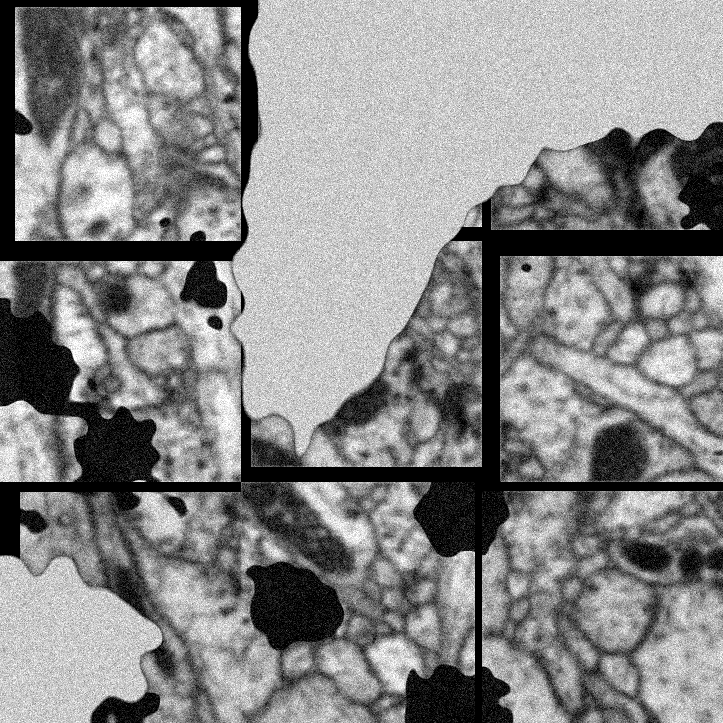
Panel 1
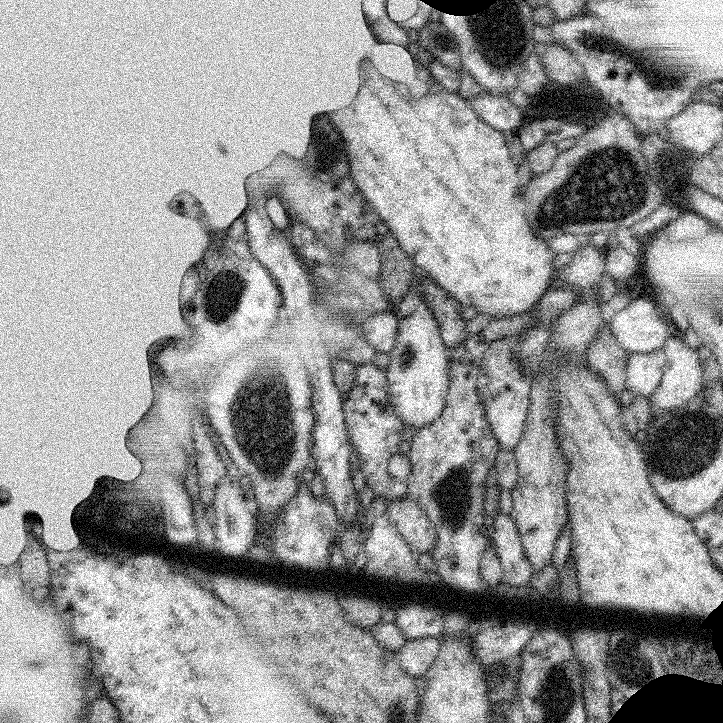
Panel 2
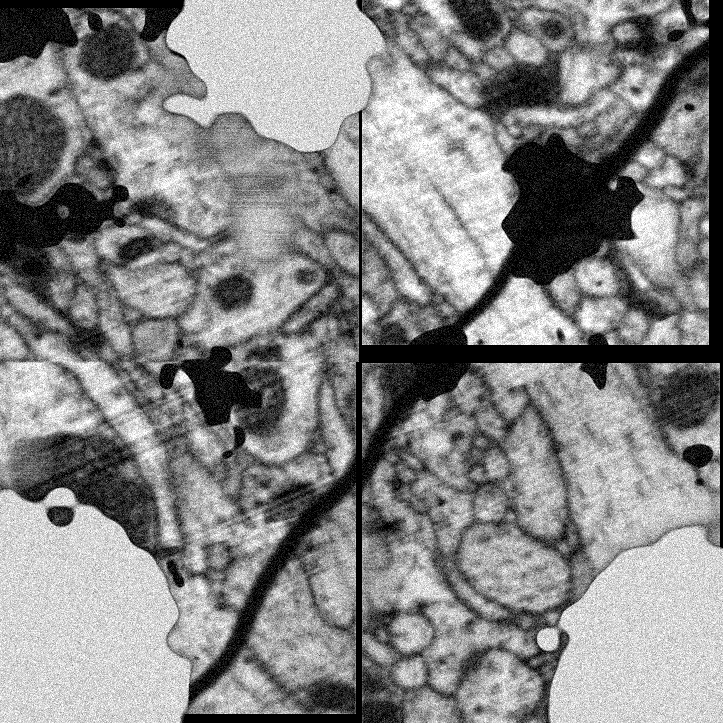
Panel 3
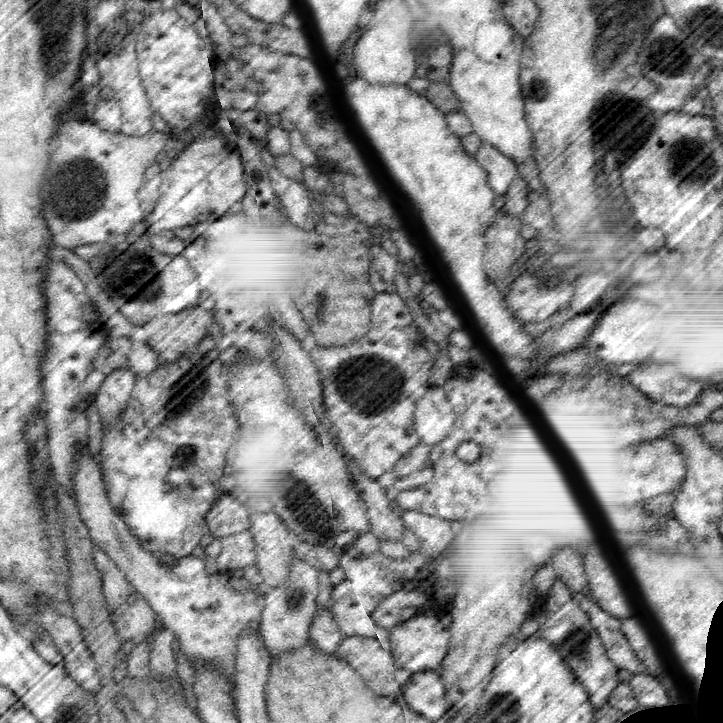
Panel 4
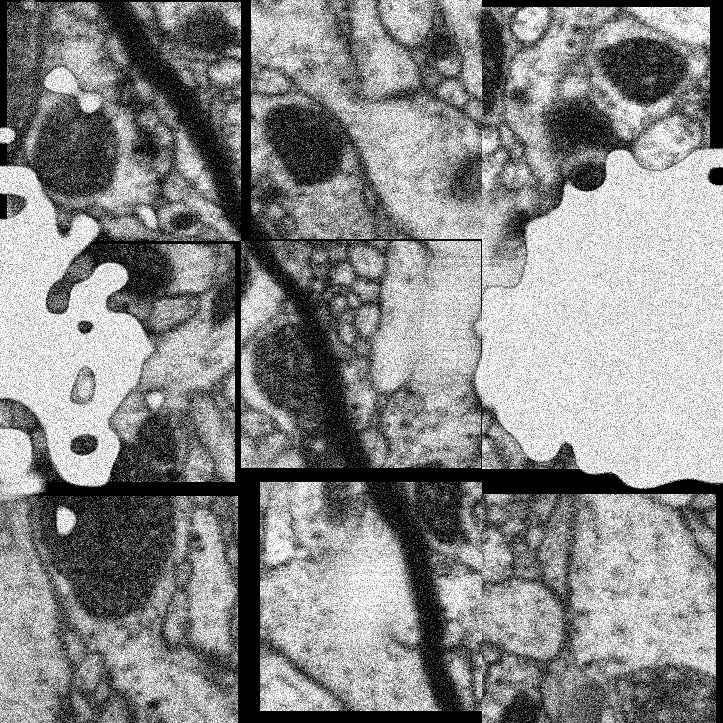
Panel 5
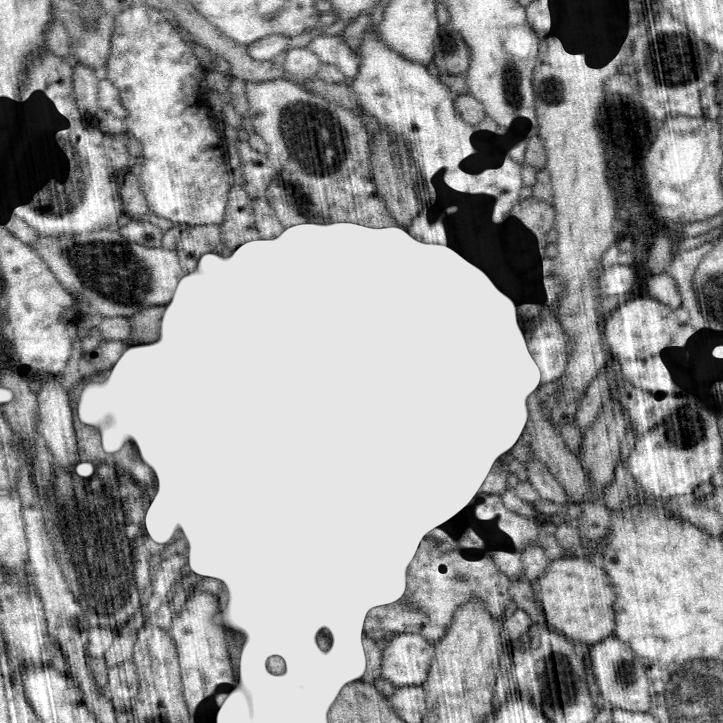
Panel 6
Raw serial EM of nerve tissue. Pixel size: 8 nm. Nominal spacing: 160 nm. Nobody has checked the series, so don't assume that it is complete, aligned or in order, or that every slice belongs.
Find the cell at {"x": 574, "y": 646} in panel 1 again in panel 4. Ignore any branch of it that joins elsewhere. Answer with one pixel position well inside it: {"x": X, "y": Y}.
{"x": 569, "y": 567}

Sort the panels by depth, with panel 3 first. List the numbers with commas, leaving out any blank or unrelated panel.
3, 2, 5, 6, 4, 1

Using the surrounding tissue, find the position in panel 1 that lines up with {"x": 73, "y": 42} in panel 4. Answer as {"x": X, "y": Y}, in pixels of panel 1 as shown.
{"x": 67, "y": 46}

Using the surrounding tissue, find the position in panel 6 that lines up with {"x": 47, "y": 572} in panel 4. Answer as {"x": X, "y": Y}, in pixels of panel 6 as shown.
{"x": 37, "y": 564}

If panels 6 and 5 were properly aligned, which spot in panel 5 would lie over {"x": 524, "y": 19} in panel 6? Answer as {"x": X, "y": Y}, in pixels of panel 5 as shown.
{"x": 501, "y": 30}

